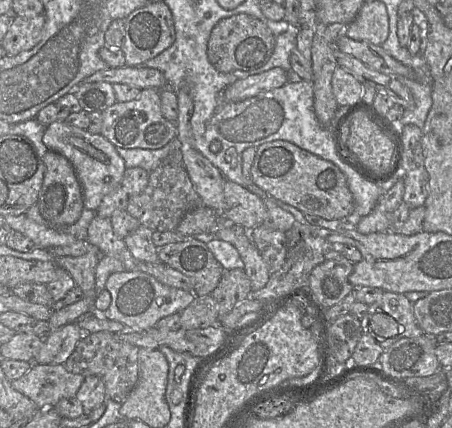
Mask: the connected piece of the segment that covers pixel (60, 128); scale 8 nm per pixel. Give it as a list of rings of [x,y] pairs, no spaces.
[[[56,121],[45,127],[42,142],[48,150],[61,154],[72,164],[82,188],[85,209],[96,212],[102,198],[121,185],[125,162],[117,148],[101,134],[91,134],[64,121]]]

